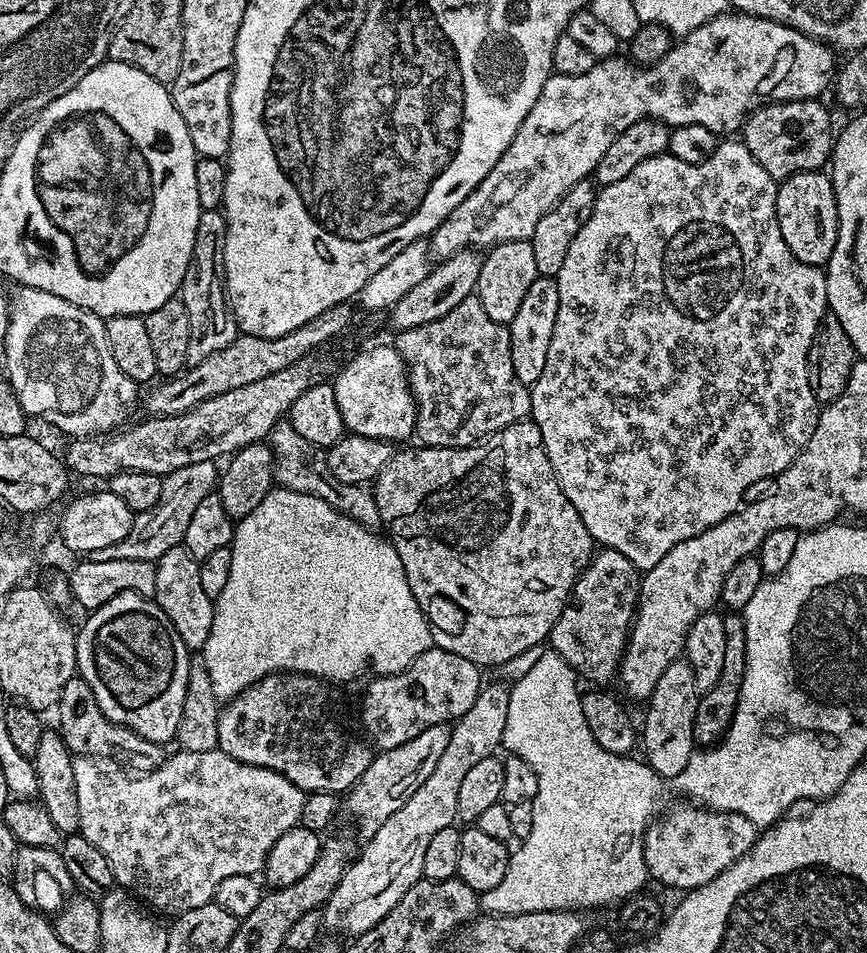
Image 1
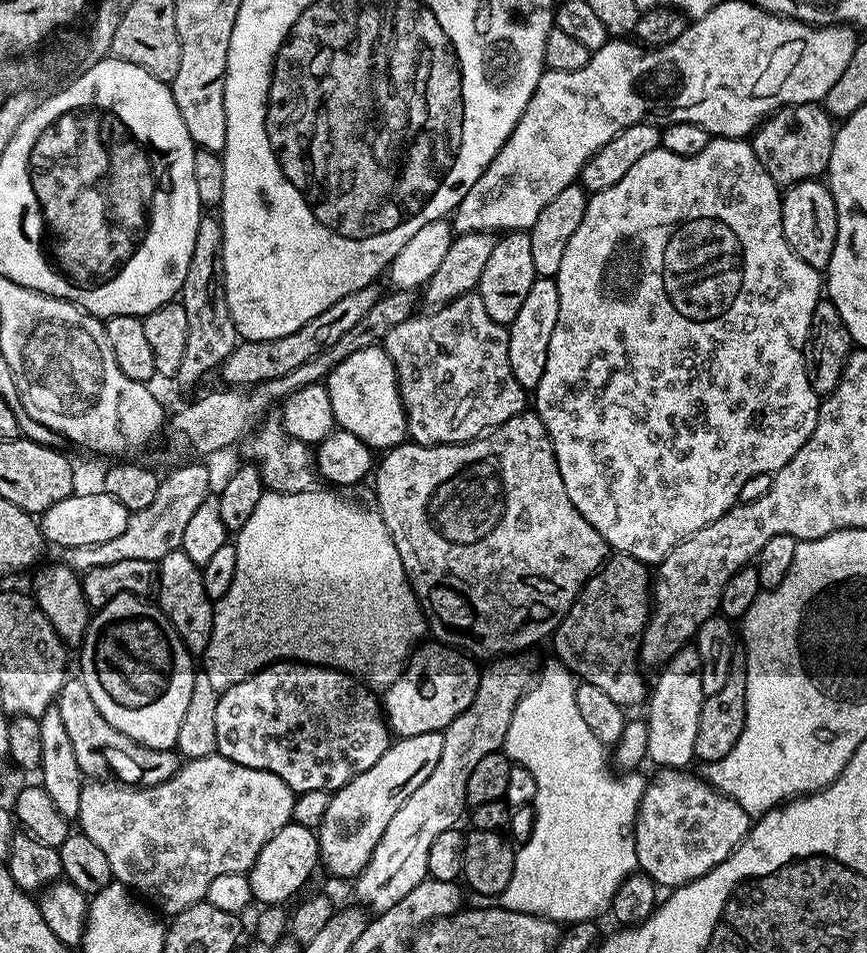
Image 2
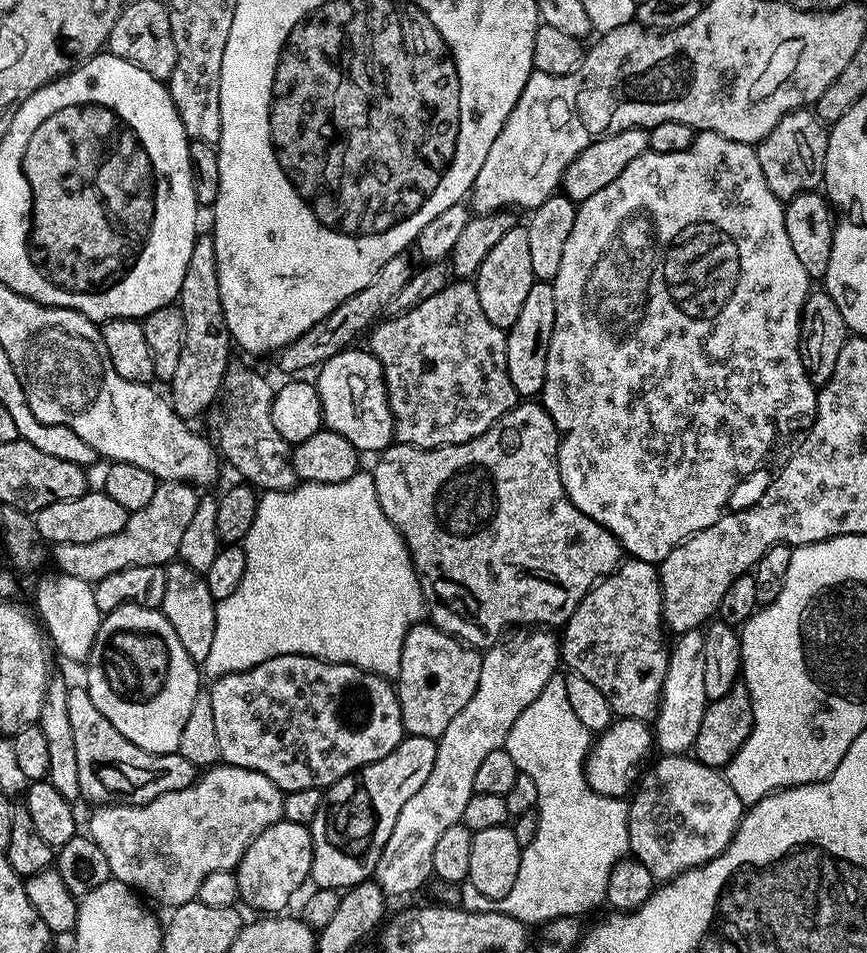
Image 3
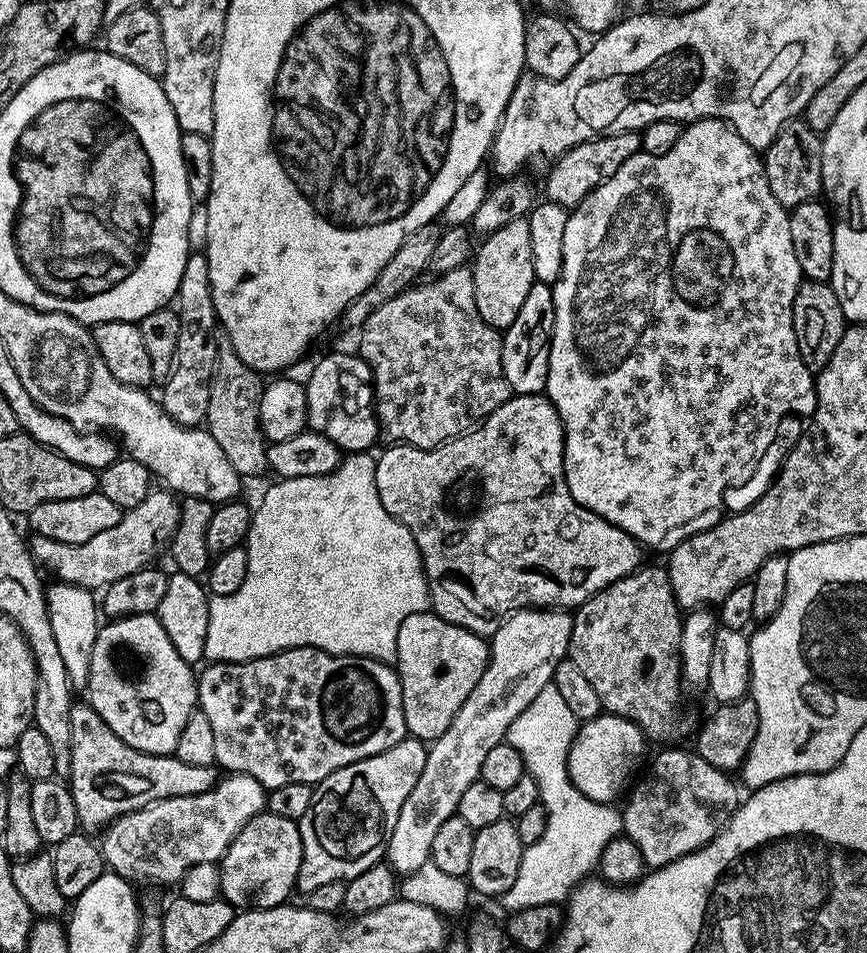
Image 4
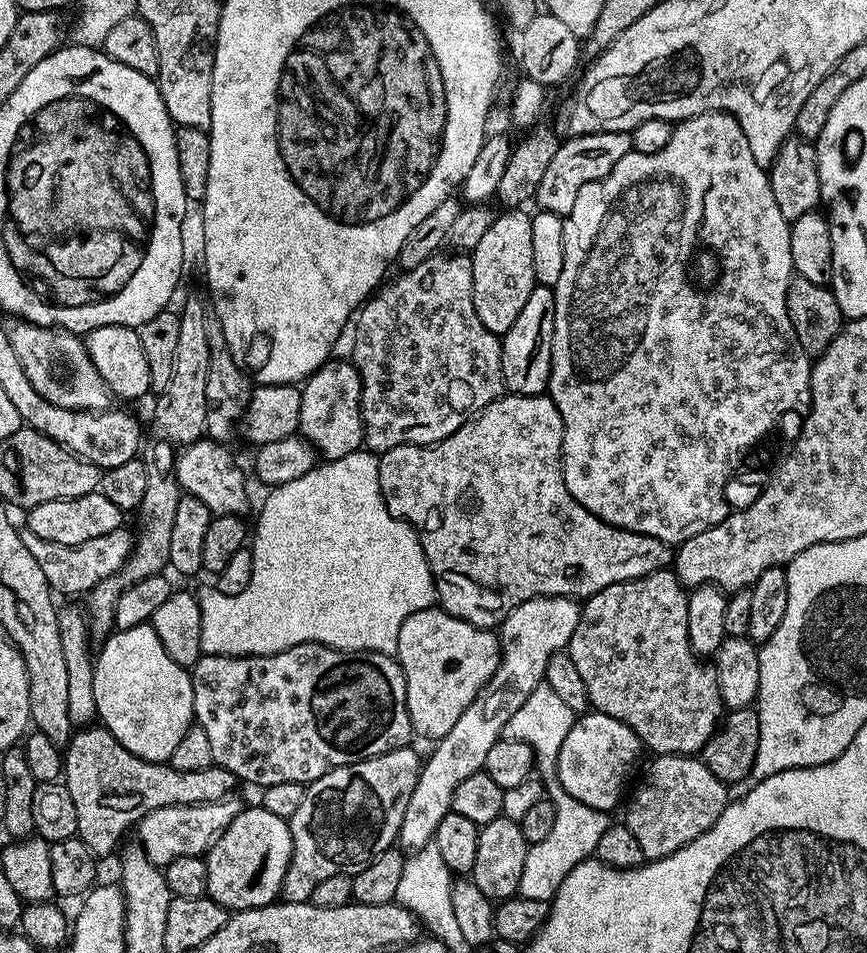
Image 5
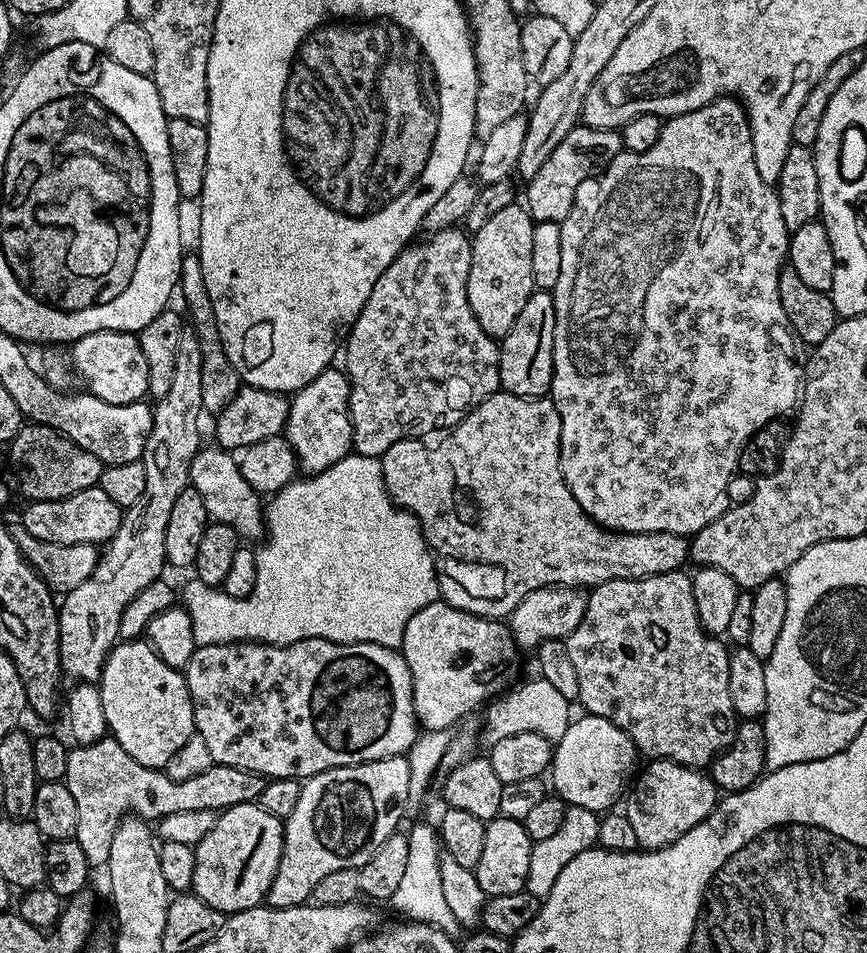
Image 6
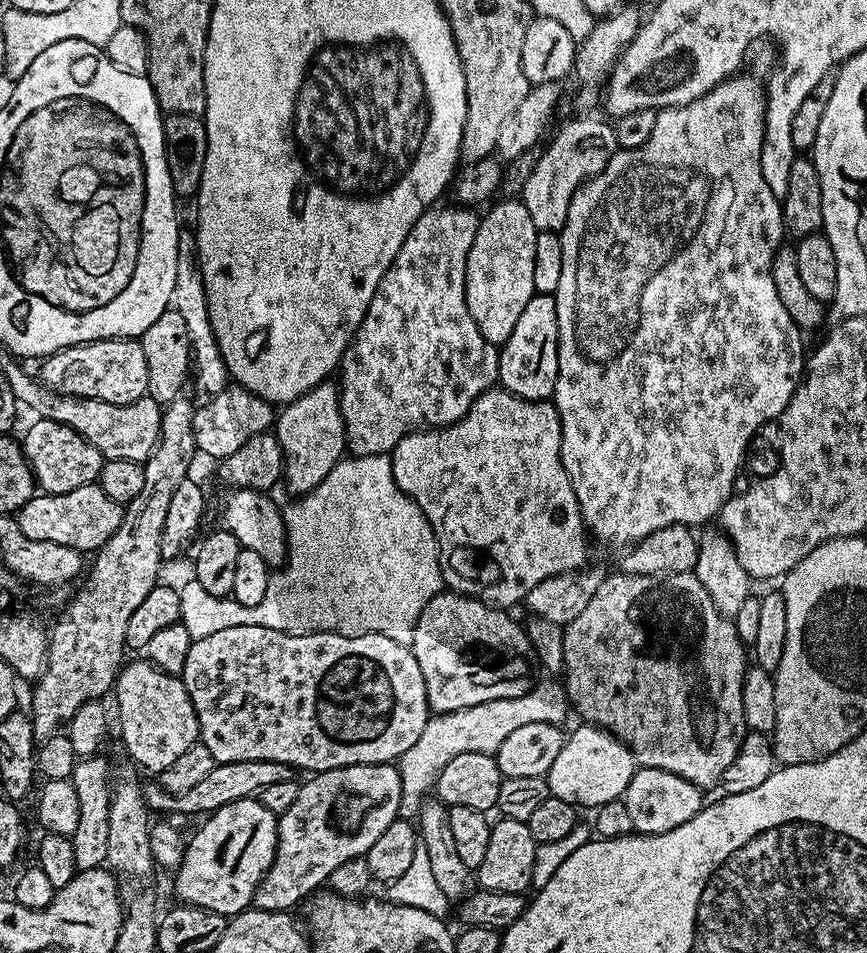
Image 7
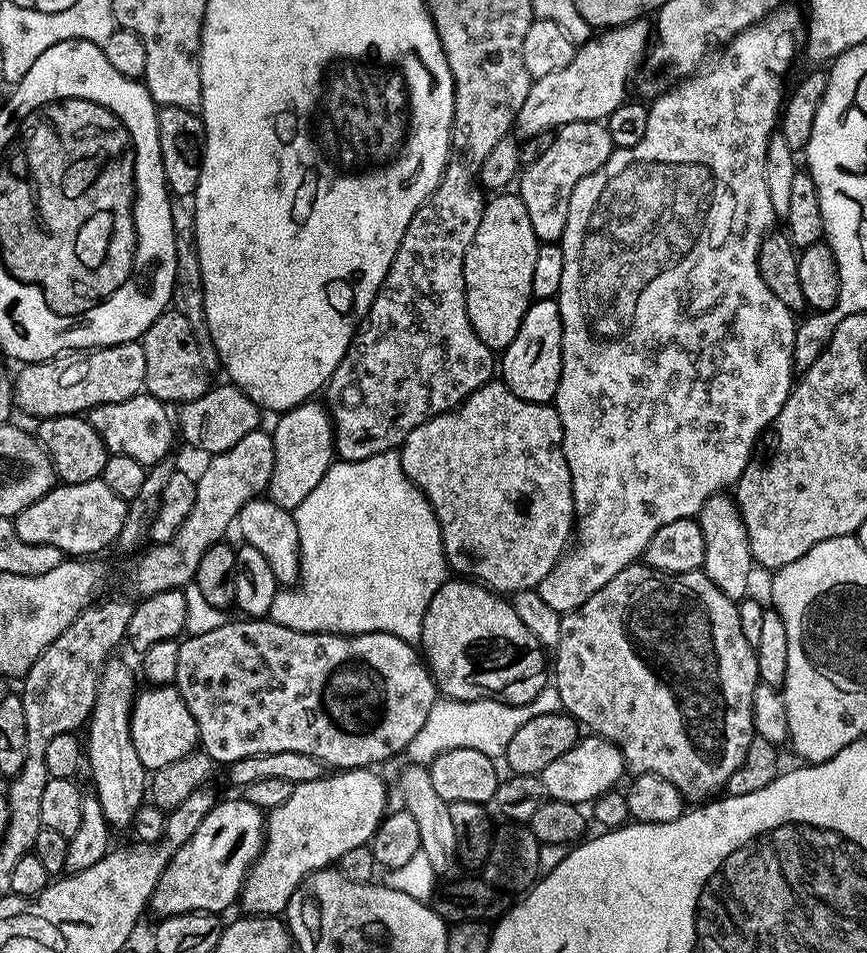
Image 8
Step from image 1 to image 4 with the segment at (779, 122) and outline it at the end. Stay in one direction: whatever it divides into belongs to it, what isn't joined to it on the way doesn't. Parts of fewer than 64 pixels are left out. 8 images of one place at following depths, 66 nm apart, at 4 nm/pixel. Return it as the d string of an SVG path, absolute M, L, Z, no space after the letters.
M803 118L791 120L770 142L770 146L763 149L762 159L766 182L770 182L770 194L778 198L783 208L794 209L802 206L802 202L810 202L821 195L824 187L822 178L822 146L824 141L821 133L810 130L810 126Z

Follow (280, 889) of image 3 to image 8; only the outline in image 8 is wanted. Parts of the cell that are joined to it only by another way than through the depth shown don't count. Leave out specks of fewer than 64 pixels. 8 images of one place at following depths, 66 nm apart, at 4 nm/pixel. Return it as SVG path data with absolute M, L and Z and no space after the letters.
M243 798L221 799L202 818L194 838L170 858L152 895L151 911L156 911L160 918L187 912L224 914L232 903L239 901L244 878L264 849L265 831L266 816L261 809L250 806Z

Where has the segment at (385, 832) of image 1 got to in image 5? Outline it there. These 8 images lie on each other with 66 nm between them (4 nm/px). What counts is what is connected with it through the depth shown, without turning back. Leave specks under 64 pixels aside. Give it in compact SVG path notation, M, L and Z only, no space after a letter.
M535 596L533 600L519 604L499 625L498 670L485 682L474 702L462 710L462 718L454 722L450 734L435 741L433 748L436 749L423 761L414 794L410 794L410 802L402 818L398 837L401 849L419 849L434 840L438 822L442 822L442 818L452 811L454 790L458 790L458 786L466 782L470 774L483 769L486 753L490 751L490 746L494 746L494 742L502 739L506 722L510 722L514 710L518 710L518 706L522 706L522 702L526 702L526 698L530 698L530 694L534 694L534 690L542 683L546 662L550 662L556 652L567 649L574 634L574 626L578 626L580 610L581 605L572 598Z

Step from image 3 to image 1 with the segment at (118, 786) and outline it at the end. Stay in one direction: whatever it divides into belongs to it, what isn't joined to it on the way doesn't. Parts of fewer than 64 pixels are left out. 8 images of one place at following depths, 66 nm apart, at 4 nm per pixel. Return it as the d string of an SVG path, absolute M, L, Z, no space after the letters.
M79 674L72 676L70 682L62 686L60 702L54 712L55 715L60 715L60 737L74 754L105 756L111 760L119 760L121 764L140 774L154 771L158 766L162 766L166 758L165 745L150 742L142 738L142 734L106 718L106 714L102 714L98 706L98 698L94 698L94 690L90 690L88 683Z

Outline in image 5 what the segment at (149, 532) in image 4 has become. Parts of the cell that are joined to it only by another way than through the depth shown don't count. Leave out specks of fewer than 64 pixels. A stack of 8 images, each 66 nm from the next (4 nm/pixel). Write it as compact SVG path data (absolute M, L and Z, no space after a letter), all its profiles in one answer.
M26 526L19 529L22 542L26 550L34 554L34 558L46 574L46 582L52 587L53 593L64 596L83 597L98 582L110 578L118 572L128 560L132 552L134 536L127 527L110 530L110 534L102 534L102 538L90 538L90 542L78 542L78 546L62 546L62 542L46 542L46 538L38 538Z

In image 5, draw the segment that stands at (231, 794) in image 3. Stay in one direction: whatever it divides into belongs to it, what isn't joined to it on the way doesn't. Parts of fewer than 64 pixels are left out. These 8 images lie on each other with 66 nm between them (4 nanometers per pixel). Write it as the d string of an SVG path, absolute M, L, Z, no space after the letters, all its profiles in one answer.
M236 798L205 804L162 806L141 818L138 825L138 842L146 850L150 862L161 866L187 856L203 857L241 811L242 804L239 804Z

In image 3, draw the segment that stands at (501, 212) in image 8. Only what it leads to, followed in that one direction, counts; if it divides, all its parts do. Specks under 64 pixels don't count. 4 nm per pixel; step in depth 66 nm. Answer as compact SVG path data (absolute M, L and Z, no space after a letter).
M517 226L506 230L494 250L486 254L486 262L476 271L474 283L478 290L478 303L486 313L486 318L494 322L494 326L505 330L518 322L518 313L522 310L522 302L526 302L526 294L530 294L530 286L534 277L530 270L530 245L526 227Z

